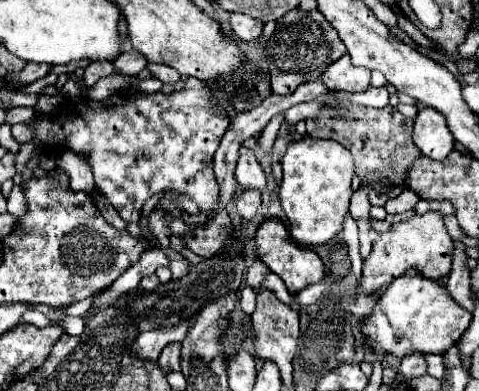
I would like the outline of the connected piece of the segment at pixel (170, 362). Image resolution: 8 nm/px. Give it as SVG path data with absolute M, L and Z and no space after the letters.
M172 343L168 347L164 347L164 351L158 357L158 365L164 371L180 371L180 343Z

